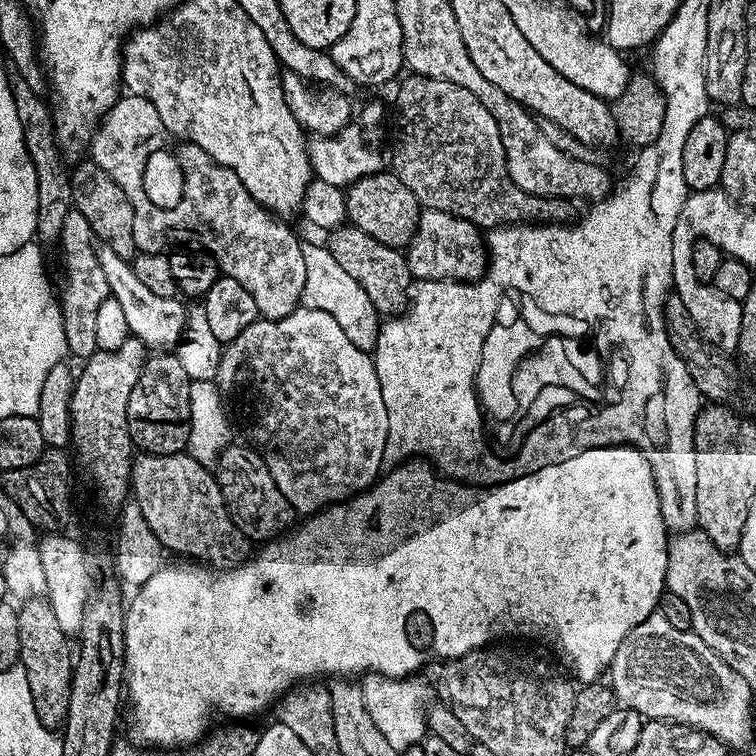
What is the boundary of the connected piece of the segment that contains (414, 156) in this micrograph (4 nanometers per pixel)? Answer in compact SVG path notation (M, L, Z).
M409 73L397 83L392 120L396 124L392 130L391 171L421 204L423 209L436 209L466 220L481 230L491 230L508 224L520 223L565 223L573 216L573 204L563 197L530 195L516 186L509 176L506 166L505 147L494 116L486 106L482 106L470 90L458 86L448 79Z

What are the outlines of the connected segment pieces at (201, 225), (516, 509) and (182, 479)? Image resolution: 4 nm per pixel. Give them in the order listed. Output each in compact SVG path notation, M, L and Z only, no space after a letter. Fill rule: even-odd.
M131 94L121 95L117 99L116 107L108 111L108 115L100 121L90 136L90 158L98 166L102 166L102 170L106 170L106 174L110 174L110 178L114 178L114 182L118 182L118 186L122 186L122 190L130 198L134 210L134 242L137 249L142 252L167 253L175 240L192 242L192 239L196 239L195 243L216 259L217 269L223 275L234 278L234 282L240 283L249 294L256 292L256 288L276 288L276 276L280 276L280 284L288 284L288 272L292 272L292 252L296 252L296 256L304 256L302 240L280 221L283 219L263 208L248 193L234 170L214 162L214 158L206 154L206 150L196 144L177 143L177 148L172 152L172 164L175 172L180 175L180 197L171 205L158 200L152 194L148 184L148 163L155 152L163 150L164 140L166 141L166 133L162 118L158 118L158 110L154 110L154 106L146 98Z
M627 446L591 448L585 452L580 452L574 458L566 458L566 462L542 466L537 472L527 472L524 476L519 476L513 480L507 480L504 484L494 484L491 486L477 486L474 484L466 484L459 480L445 478L443 475L438 474L437 469L428 462L400 462L393 468L396 469L394 469L393 472L385 471L371 488L365 488L364 491L358 492L354 496L349 496L346 500L341 500L339 504L333 504L315 514L309 515L307 519L305 519L308 521L306 521L297 532L289 531L279 538L269 539L267 543L265 543L268 545L266 545L256 557L253 555L245 562L237 563L235 566L224 566L219 570L213 570L208 566L196 566L200 568L183 568L180 564L172 564L169 568L168 565L161 566L145 584L139 585L139 587L133 591L136 593L130 596L124 610L124 675L126 677L126 700L127 703L128 700L132 703L132 720L136 723L137 734L141 736L139 739L143 741L145 745L153 746L152 744L157 744L160 748L176 748L179 744L184 744L183 746L195 745L197 742L203 740L206 733L209 731L210 725L208 725L208 723L212 720L211 712L214 711L215 708L224 716L232 716L228 718L248 718L244 716L256 716L259 712L266 711L268 707L269 711L288 689L295 688L297 684L307 681L309 678L324 678L320 676L328 676L327 678L352 678L357 675L355 672L403 678L419 673L421 671L420 667L424 664L424 656L420 653L419 646L412 641L411 634L408 633L408 623L411 622L412 616L418 615L419 612L428 612L428 624L432 627L432 648L441 656L441 661L447 662L455 660L457 656L465 656L465 654L472 652L475 648L491 645L493 642L499 641L496 640L499 636L545 636L546 639L553 640L553 642L564 651L565 658L572 663L572 668L576 671L577 677L575 676L575 679L577 681L596 682L603 677L600 676L603 672L605 675L605 673L611 669L614 654L618 654L618 646L622 646L622 638L626 638L626 634L630 629L634 626L638 626L642 622L646 622L657 611L660 598L666 591L664 579L666 578L666 570L668 569L668 541L670 539L670 533L668 529L664 527L662 506L658 498L654 474L650 470L650 462L646 462L644 453L639 452L637 448L630 448Z
M184 452L165 456L140 454L132 461L130 496L142 518L146 518L146 526L158 538L161 549L197 556L200 559L197 561L212 566L243 561L249 555L249 537L230 518L219 479L208 472L211 471L205 465Z

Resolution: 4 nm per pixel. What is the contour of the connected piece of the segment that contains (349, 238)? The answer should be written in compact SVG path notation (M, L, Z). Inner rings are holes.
M351 226L331 229L329 236L332 237L326 241L328 253L346 274L350 274L350 278L354 278L354 282L358 282L358 286L362 286L362 290L366 290L373 309L380 314L399 313L410 296L410 273L405 253Z

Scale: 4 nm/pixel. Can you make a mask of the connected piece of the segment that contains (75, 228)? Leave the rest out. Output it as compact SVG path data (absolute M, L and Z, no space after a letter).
M73 210L70 214L66 214L58 241L60 260L64 263L64 300L62 296L64 333L69 353L73 357L80 356L81 361L88 360L98 350L98 337L94 334L94 318L98 315L98 306L102 306L102 302L110 294L106 274L102 274L102 266L96 257L96 248L90 239L91 236L92 227L86 222L86 218L82 218L80 212Z

